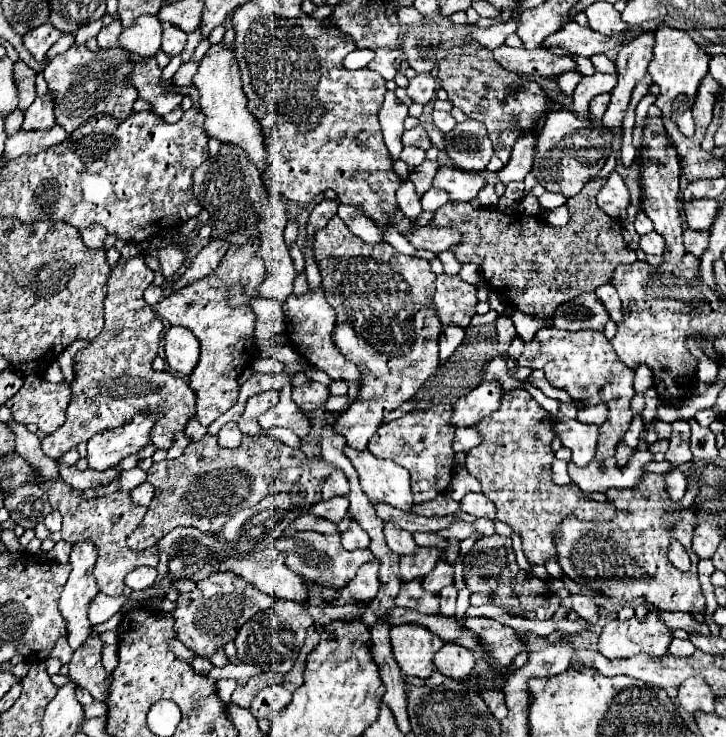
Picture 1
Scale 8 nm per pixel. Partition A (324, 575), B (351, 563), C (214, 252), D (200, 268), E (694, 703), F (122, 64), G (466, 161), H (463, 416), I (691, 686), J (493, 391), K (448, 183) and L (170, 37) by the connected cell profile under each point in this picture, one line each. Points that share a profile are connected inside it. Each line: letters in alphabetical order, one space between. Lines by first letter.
A B
C D
E I
F
G
H J
K
L

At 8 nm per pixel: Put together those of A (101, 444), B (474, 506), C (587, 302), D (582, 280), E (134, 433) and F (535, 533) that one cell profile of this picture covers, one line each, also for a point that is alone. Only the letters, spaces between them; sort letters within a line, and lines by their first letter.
A E
B
C
D
F

